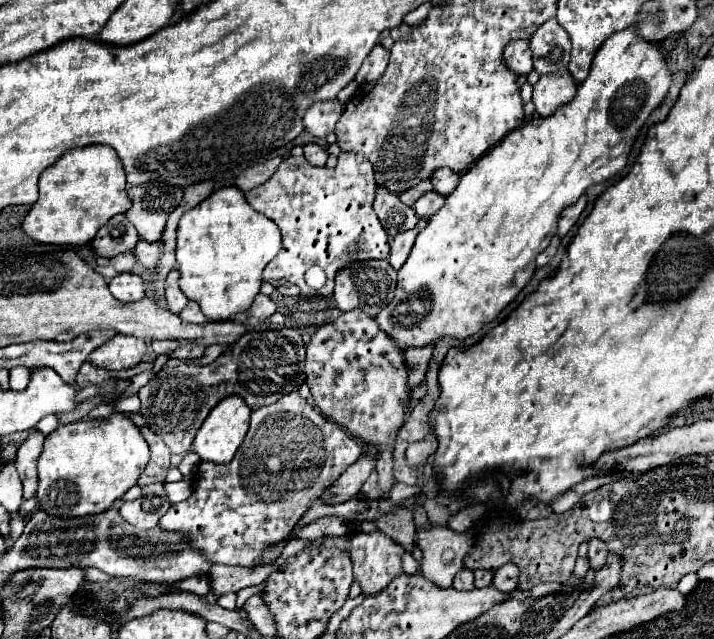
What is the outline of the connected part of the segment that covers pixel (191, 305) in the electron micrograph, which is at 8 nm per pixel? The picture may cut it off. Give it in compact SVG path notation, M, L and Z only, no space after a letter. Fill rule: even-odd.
M188 302L188 304L186 304L186 308L184 308L178 316L180 316L180 318L184 318L186 322L196 322L196 324L206 322L206 318L204 318L204 314L200 312L200 308L198 308L198 304L196 304L196 302Z

